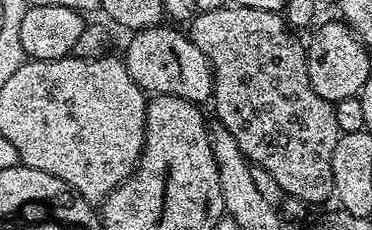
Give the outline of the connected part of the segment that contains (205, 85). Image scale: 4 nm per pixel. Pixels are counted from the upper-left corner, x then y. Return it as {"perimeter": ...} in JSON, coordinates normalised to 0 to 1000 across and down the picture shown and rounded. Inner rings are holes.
{"perimeter":[[[449,104],[406,113],[401,126],[366,135],[331,226],[331,257],[339,278],[339,304],[368,370],[403,413],[438,409],[484,417],[487,430],[508,430],[511,443],[546,452],[570,422],[575,404],[575,339],[567,313],[567,287],[559,252],[519,183],[511,161],[492,143],[449,117]]]}

